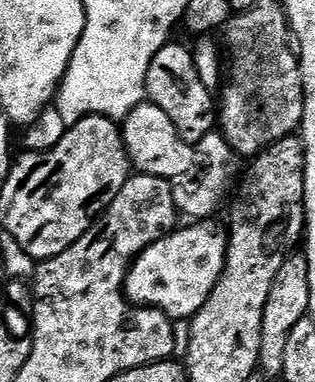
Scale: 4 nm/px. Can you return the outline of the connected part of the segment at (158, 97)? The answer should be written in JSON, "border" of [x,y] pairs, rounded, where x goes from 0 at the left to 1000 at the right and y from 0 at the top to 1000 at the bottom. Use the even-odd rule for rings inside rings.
{"border":[[[540,110],[492,141],[460,204],[460,249],[470,270],[489,272],[530,298],[556,340],[610,382],[683,335],[683,267],[663,257],[667,233],[632,204],[625,175],[613,170],[610,134],[575,115]],[[676,272],[676,277],[673,277]],[[676,293],[676,304],[673,304]]]}

